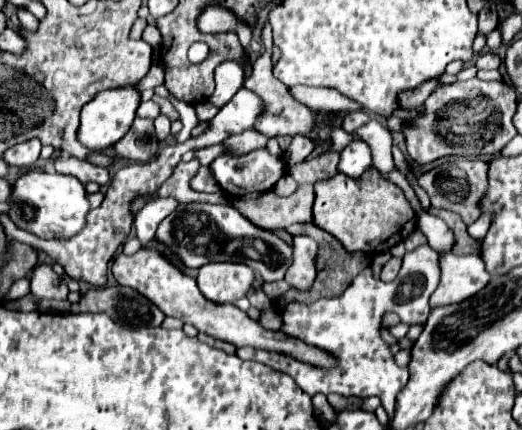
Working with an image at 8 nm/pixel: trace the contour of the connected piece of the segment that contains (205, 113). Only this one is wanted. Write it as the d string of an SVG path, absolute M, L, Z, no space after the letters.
M209 101L199 103L206 103L194 105L199 121L210 121L219 111L219 109L212 106Z

